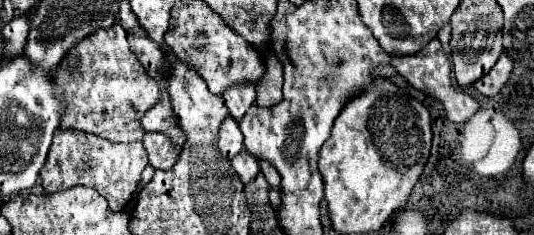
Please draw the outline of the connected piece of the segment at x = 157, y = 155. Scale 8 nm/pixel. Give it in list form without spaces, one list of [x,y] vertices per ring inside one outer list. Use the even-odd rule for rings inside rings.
[[[147,132],[143,136],[143,146],[149,156],[149,164],[153,168],[169,170],[177,162],[177,150],[169,136],[161,132]],[[169,166],[169,168],[167,168]]]

